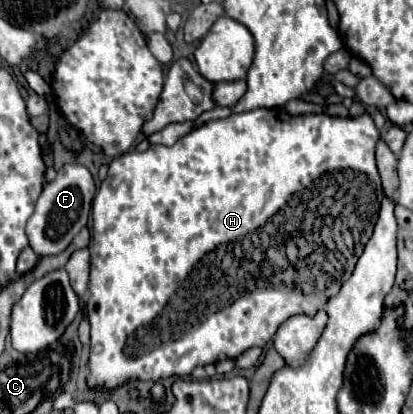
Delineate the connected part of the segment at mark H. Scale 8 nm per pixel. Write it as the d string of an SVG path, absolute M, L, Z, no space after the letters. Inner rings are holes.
M276 107L232 113L226 119L210 123L192 129L172 147L150 145L144 153L128 151L116 157L108 167L108 177L102 181L100 193L96 193L92 201L92 241L88 245L92 269L88 285L90 297L86 301L90 321L90 373L86 377L86 387L90 391L112 391L130 379L158 381L166 377L186 377L198 365L214 365L222 357L234 359L250 347L264 347L286 319L294 315L314 317L316 311L324 309L326 301L334 297L352 275L354 265L372 235L384 193L374 161L374 147L380 133L370 115L364 113L356 119L332 117L326 113L294 117ZM320 221L340 221L340 229L334 227L336 231L326 233L326 225Z

